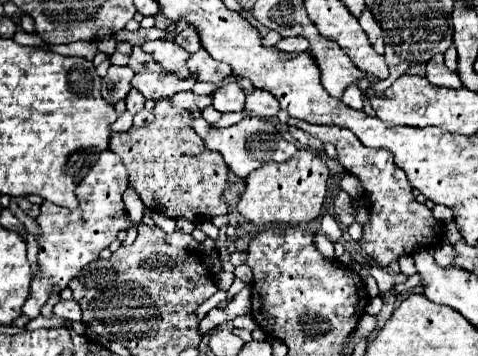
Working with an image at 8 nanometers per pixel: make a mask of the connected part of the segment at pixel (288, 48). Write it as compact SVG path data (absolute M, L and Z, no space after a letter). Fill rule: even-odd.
M284 37L276 49L286 51L286 53L300 53L300 51L308 51L308 39L306 37Z

